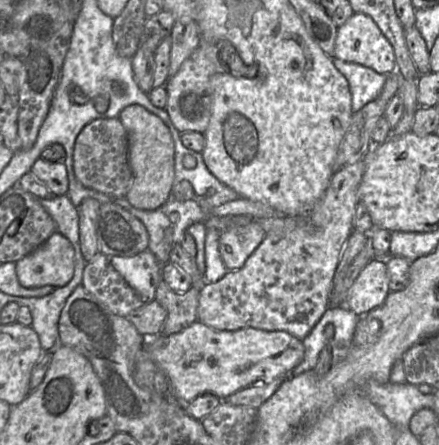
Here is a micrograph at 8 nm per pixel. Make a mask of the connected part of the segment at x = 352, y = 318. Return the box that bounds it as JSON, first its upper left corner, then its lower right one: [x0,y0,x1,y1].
[318,306,360,347]

